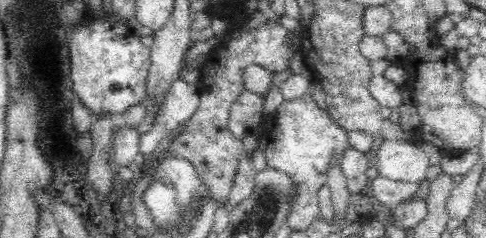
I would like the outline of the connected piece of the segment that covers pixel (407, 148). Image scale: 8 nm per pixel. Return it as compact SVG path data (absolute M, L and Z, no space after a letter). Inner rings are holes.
M385 139L378 146L375 166L383 177L414 183L425 178L429 158L414 142Z

